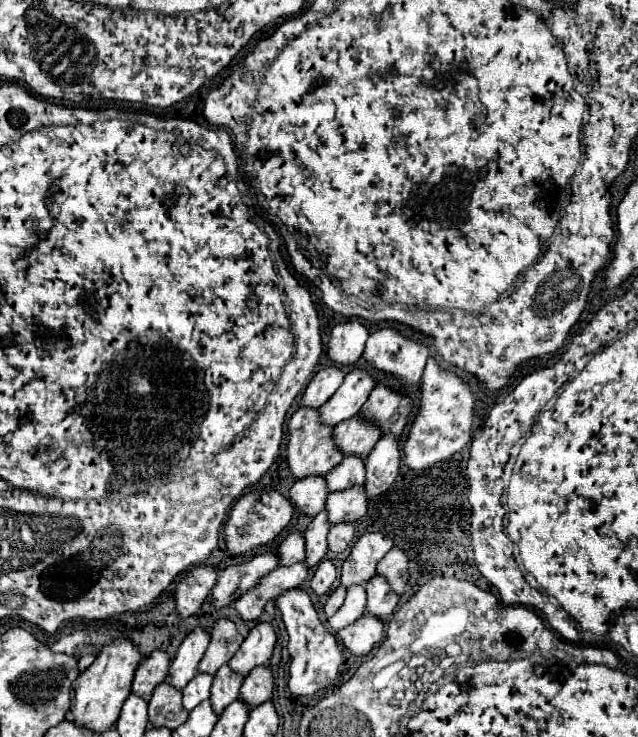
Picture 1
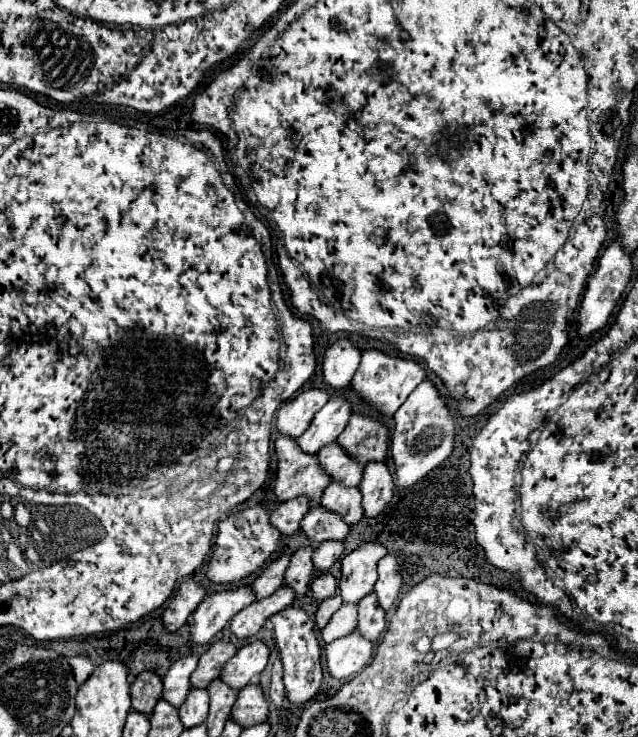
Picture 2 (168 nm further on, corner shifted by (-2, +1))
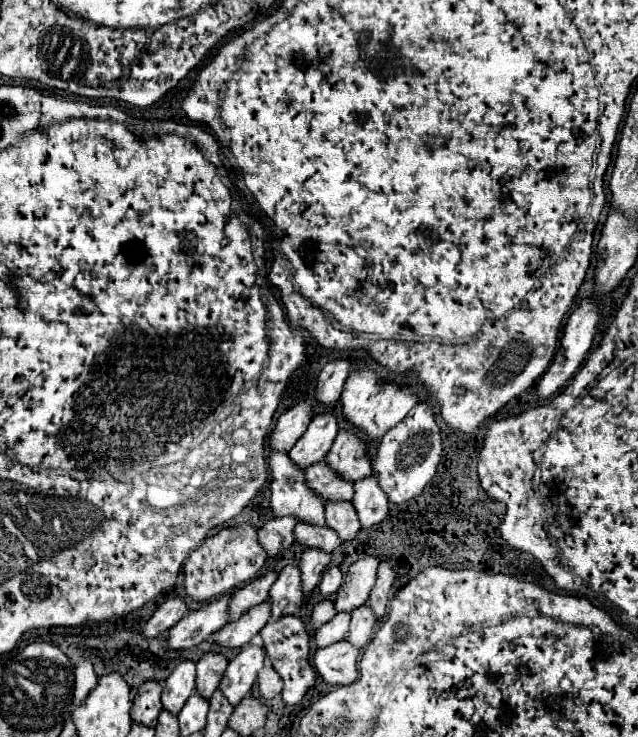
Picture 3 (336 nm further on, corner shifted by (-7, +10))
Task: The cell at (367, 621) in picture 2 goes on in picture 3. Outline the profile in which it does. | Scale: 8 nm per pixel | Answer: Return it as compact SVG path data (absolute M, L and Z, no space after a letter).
M362 606L358 608L356 612L352 612L352 620L350 620L350 630L348 630L348 636L346 640L350 644L354 644L354 648L358 650L364 650L366 644L372 640L372 634L376 630L376 618L374 618L374 612L370 612L368 606Z

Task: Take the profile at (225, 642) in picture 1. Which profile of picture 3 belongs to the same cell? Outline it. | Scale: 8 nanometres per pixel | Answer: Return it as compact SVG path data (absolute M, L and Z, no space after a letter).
M206 654L198 664L198 676L196 676L196 692L202 694L204 700L208 700L212 696L212 692L218 688L224 670L226 670L228 660L220 654Z

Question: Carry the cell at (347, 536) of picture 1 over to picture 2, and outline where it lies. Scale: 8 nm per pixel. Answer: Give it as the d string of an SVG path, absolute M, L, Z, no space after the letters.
M323 541L317 545L317 551L313 553L313 563L317 571L329 571L329 567L343 555L345 547L343 541Z

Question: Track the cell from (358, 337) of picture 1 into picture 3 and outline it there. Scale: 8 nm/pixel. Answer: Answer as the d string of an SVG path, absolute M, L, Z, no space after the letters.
M334 360L324 366L324 370L318 376L318 384L316 384L318 404L322 404L324 408L330 408L340 400L344 380L348 376L348 368L350 368L348 360Z

